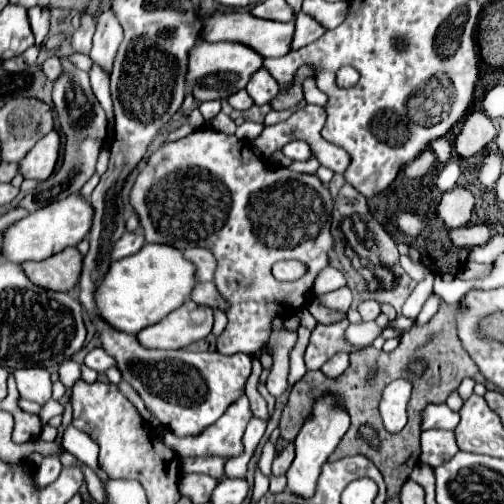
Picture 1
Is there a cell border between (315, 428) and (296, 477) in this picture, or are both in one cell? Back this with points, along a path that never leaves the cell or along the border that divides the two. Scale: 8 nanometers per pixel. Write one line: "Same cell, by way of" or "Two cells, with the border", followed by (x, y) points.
Same cell, by way of (311, 454), (301, 480)

